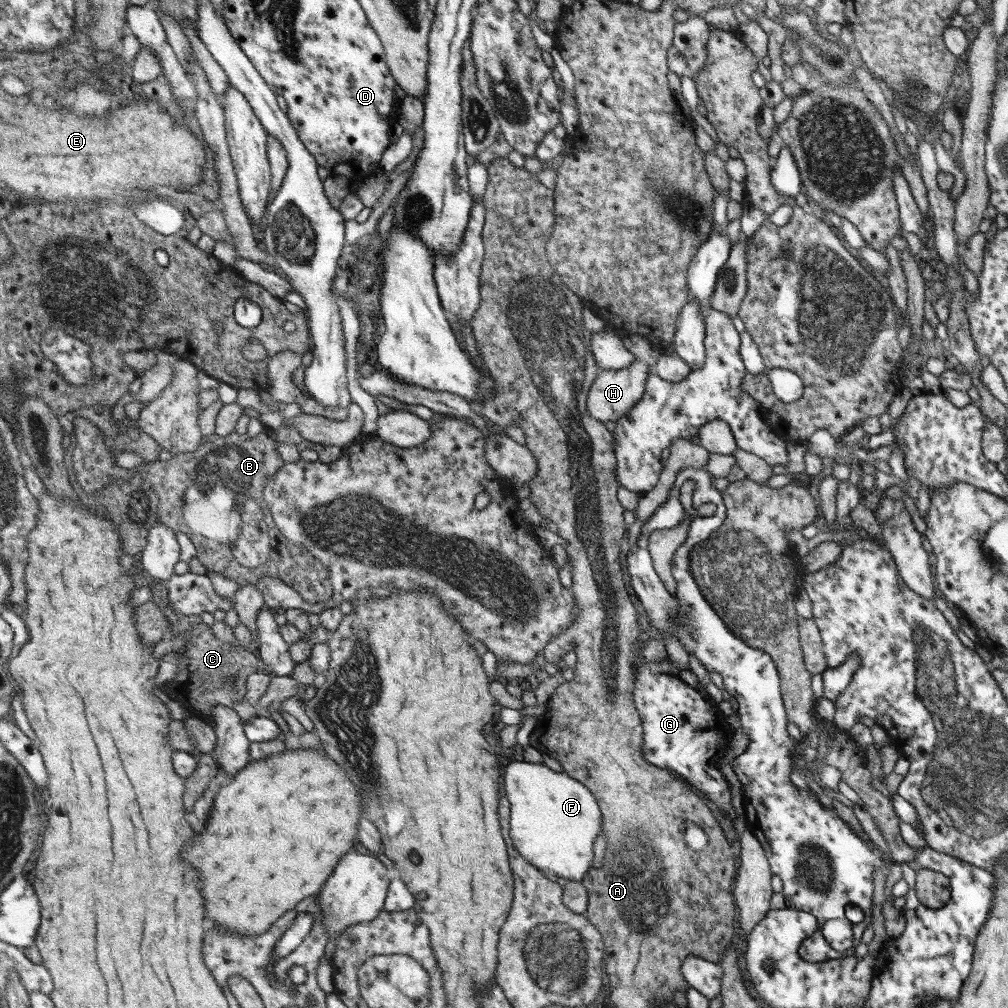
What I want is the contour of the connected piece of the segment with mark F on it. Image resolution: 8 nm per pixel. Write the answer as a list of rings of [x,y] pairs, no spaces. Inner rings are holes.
[[[512,760],[504,770],[504,790],[510,800],[510,835],[527,862],[541,870],[550,870],[567,881],[585,882],[587,868],[593,858],[591,846],[599,828],[602,828],[602,813],[587,785],[565,771],[551,770],[544,763]]]

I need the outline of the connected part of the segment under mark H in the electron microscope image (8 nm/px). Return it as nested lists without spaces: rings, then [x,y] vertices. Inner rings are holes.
[[[625,334],[621,339],[622,344],[634,356],[634,361],[625,368],[601,371],[598,378],[594,380],[588,392],[588,413],[589,416],[595,417],[595,420],[615,422],[626,415],[626,412],[642,398],[643,391],[645,391],[645,380],[649,376],[648,372],[653,370],[655,361],[661,354],[655,344],[651,344],[641,335]]]

